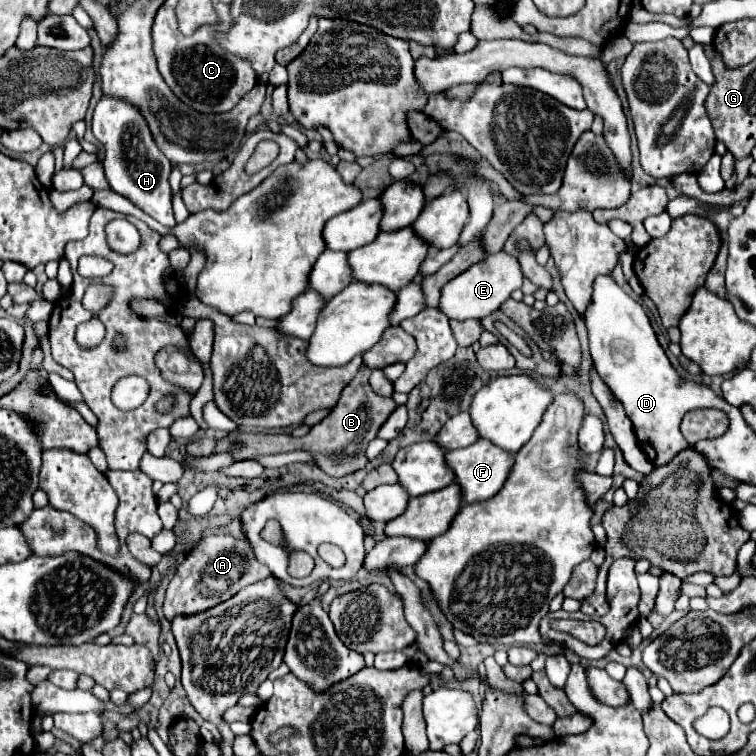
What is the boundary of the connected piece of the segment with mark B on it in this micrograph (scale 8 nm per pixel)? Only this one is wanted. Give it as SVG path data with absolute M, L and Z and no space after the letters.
M366 364L360 366L356 378L342 390L342 396L334 410L314 428L304 438L294 438L294 436L256 436L256 434L238 434L238 440L244 442L242 448L232 448L232 454L236 460L248 460L260 454L278 454L278 452L292 452L292 450L306 450L314 456L314 462L318 464L320 470L324 470L332 478L342 478L348 476L360 468L366 466L366 446L370 440L376 438L382 422L396 410L396 402L392 398L384 398L376 394L370 384L370 368Z

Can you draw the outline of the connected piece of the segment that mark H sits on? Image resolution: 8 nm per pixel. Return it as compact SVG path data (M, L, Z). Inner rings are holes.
M102 96L94 116L92 116L92 132L98 138L98 142L102 142L104 146L104 172L106 172L106 180L108 180L108 188L124 198L128 198L134 206L142 208L146 214L150 214L154 220L158 220L160 224L172 228L176 226L174 220L174 212L172 212L172 190L170 190L170 160L158 150L150 128L146 126L146 120L142 118L140 110L120 98L110 98L110 96ZM126 140L130 140L132 144L136 144L136 156L134 160L126 158L124 152L124 144Z

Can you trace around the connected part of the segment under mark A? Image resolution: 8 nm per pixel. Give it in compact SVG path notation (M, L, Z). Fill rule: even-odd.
M206 536L200 538L196 542L192 542L192 546L186 552L184 562L180 562L176 566L176 574L168 584L166 590L166 598L164 598L164 618L168 622L172 622L176 616L190 616L190 614L200 614L200 610L210 610L210 606L218 606L222 602L226 602L228 598L232 598L234 594L238 594L242 588L262 580L270 576L270 570L266 566L262 566L252 552L252 546L246 538L234 538L234 536Z

